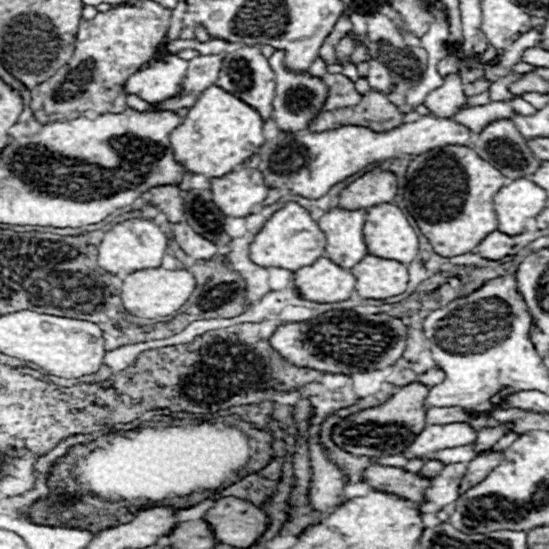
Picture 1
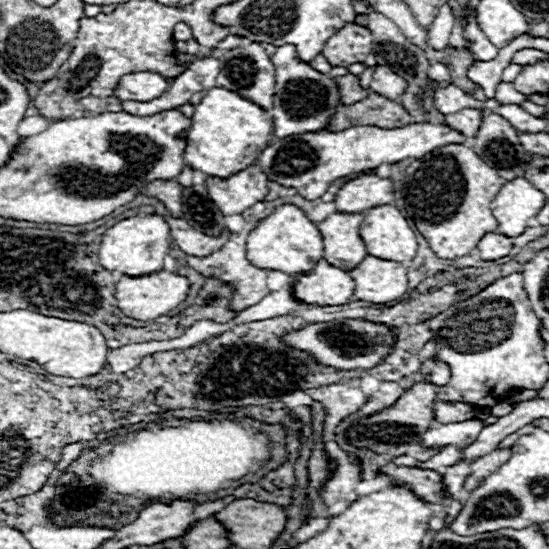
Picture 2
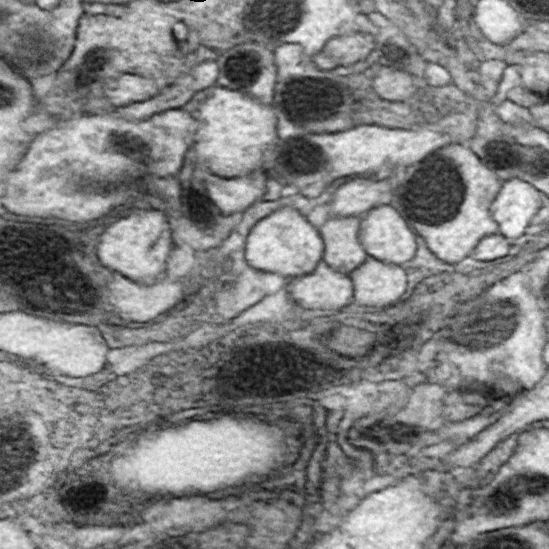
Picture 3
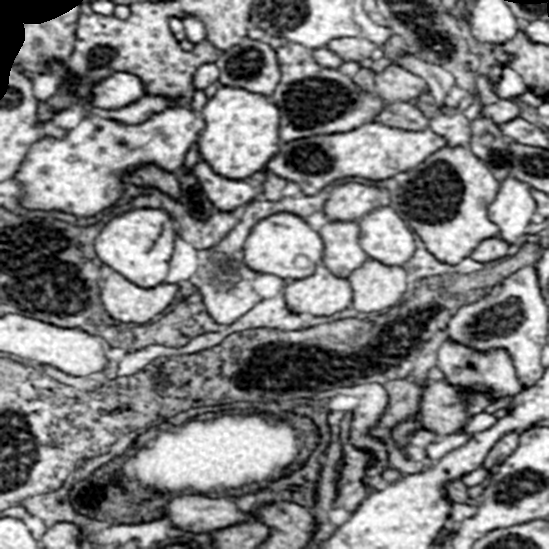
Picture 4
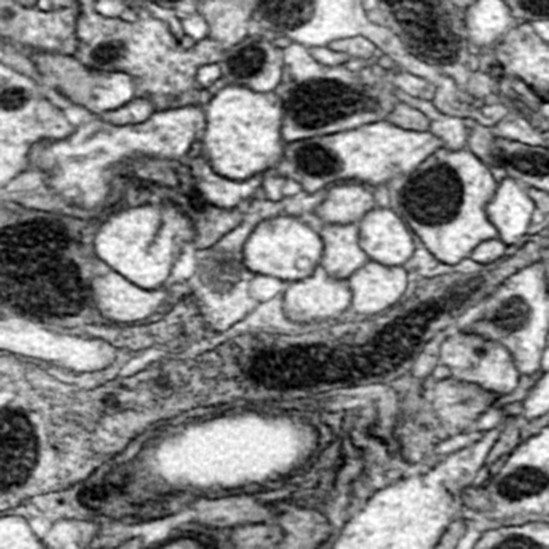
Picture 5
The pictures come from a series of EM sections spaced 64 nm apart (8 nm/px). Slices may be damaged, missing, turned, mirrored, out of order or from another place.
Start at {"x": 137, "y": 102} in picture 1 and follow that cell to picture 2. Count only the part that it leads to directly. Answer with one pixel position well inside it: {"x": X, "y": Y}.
{"x": 201, "y": 76}

